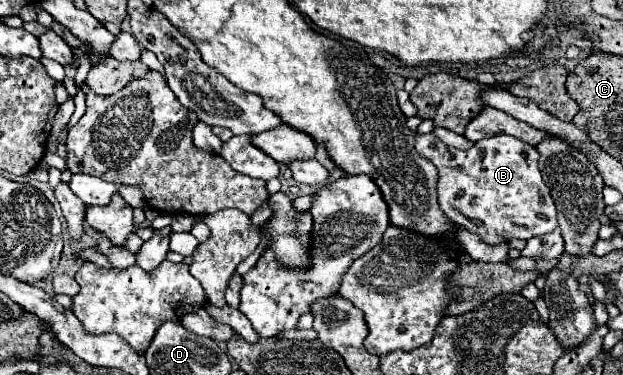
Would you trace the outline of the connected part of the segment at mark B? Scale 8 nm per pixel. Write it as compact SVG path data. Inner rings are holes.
M433 133L417 135L417 151L439 171L439 205L445 215L479 235L489 245L509 239L531 239L557 227L557 209L537 167L539 153L533 145L511 135L493 135L477 141L469 151L453 149Z

